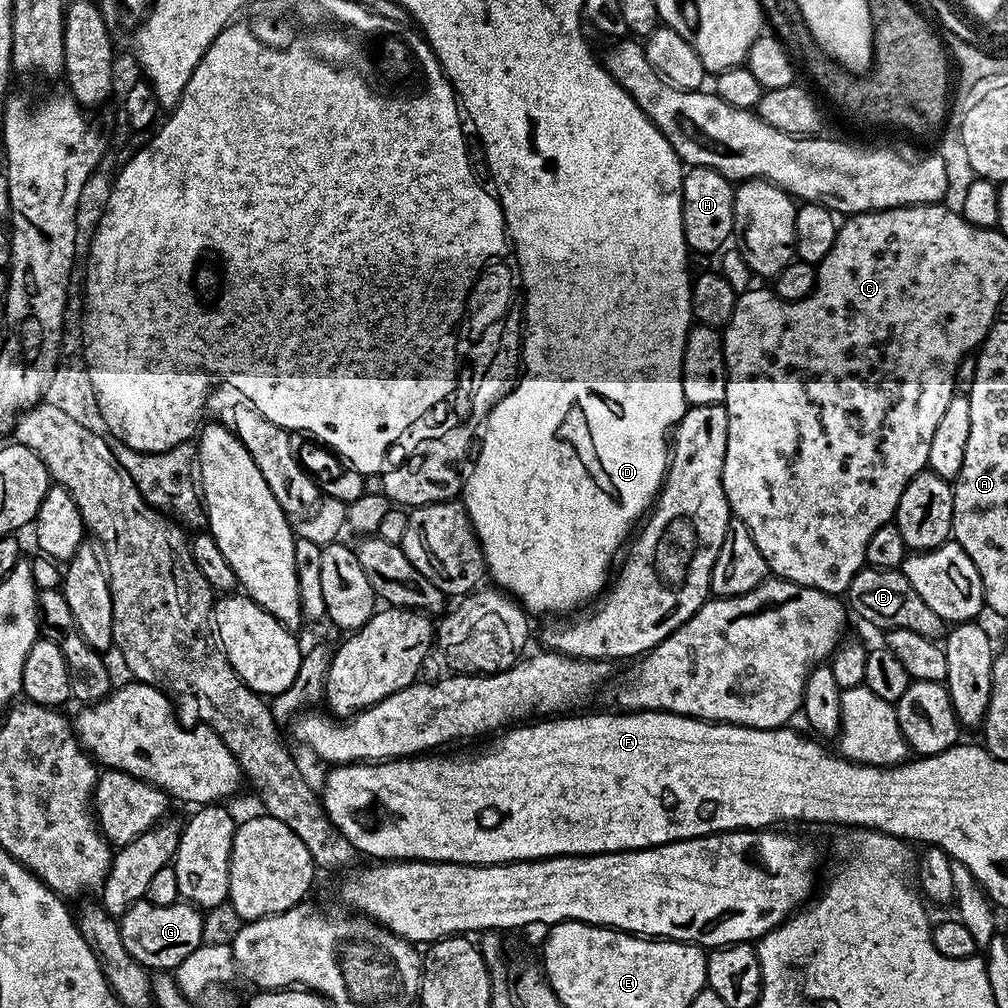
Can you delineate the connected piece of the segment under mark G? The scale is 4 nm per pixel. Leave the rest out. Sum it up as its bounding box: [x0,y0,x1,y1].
[119,898,205,970]

